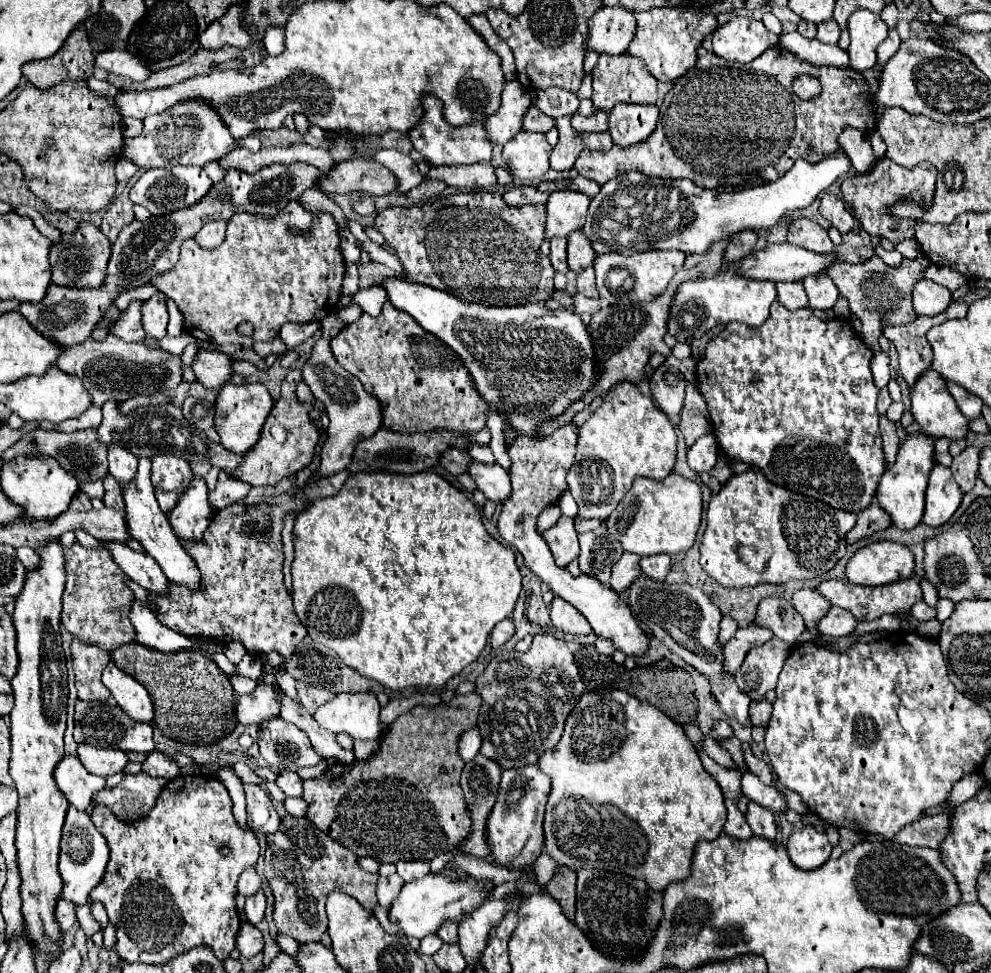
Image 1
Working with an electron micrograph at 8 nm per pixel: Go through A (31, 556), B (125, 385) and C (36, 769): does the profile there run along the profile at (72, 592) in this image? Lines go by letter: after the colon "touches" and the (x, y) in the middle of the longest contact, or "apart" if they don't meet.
A: apart
B: apart
C: touches (63, 586)

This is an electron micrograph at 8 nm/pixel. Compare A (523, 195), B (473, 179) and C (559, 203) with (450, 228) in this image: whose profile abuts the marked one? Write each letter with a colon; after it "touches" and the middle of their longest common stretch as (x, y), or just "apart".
A: touches (518, 205)
B: touches (472, 190)
C: touches (543, 234)

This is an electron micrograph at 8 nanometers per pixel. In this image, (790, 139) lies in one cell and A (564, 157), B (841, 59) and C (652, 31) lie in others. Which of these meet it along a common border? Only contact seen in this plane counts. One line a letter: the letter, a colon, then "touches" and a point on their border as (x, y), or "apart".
A: touches (591, 149)
B: touches (810, 62)
C: touches (692, 67)

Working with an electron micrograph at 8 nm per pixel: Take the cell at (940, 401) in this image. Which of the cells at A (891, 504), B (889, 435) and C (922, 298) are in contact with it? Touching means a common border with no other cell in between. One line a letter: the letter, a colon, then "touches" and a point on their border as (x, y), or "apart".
A: touches (927, 434)
B: apart
C: apart

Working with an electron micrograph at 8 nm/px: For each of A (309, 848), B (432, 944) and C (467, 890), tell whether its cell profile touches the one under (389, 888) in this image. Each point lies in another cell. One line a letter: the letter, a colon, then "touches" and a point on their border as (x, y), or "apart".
A: touches (374, 890)
B: apart
C: touches (396, 895)

